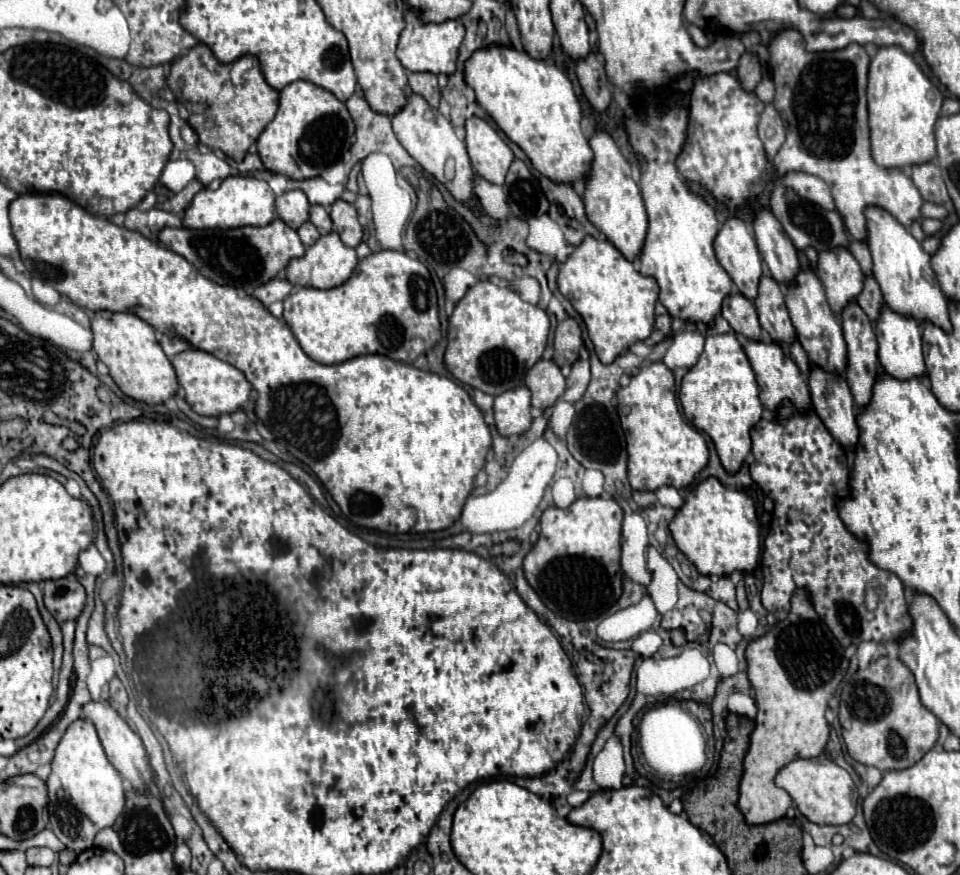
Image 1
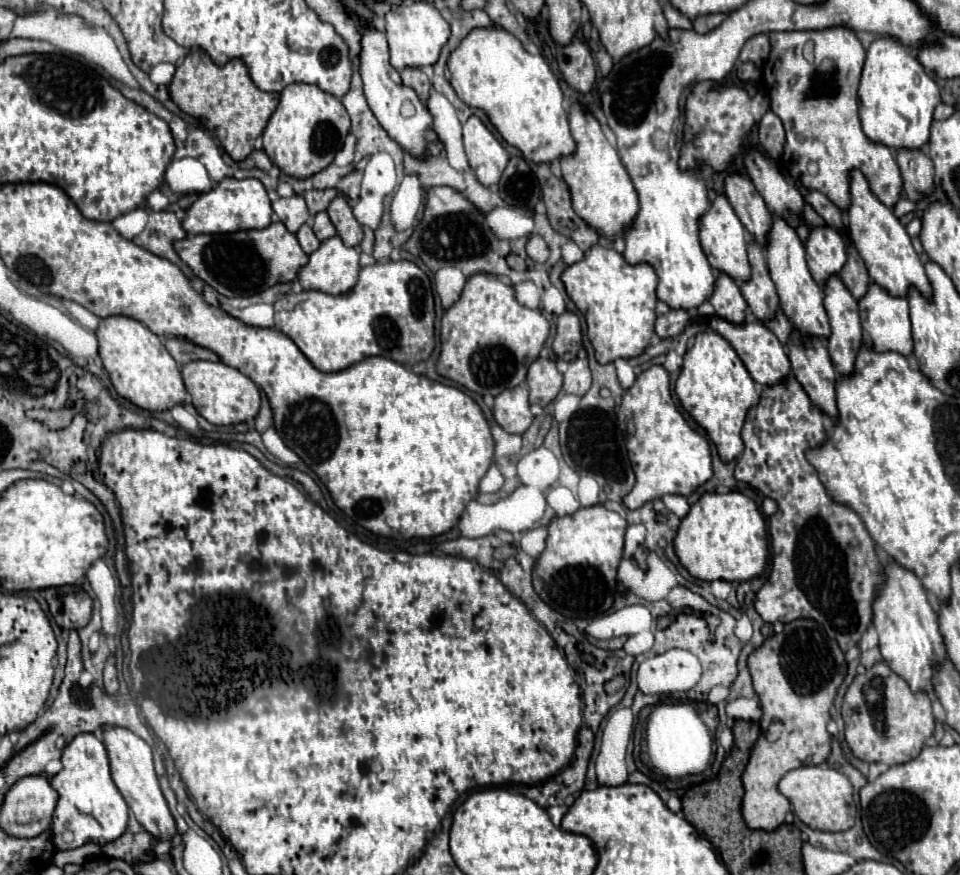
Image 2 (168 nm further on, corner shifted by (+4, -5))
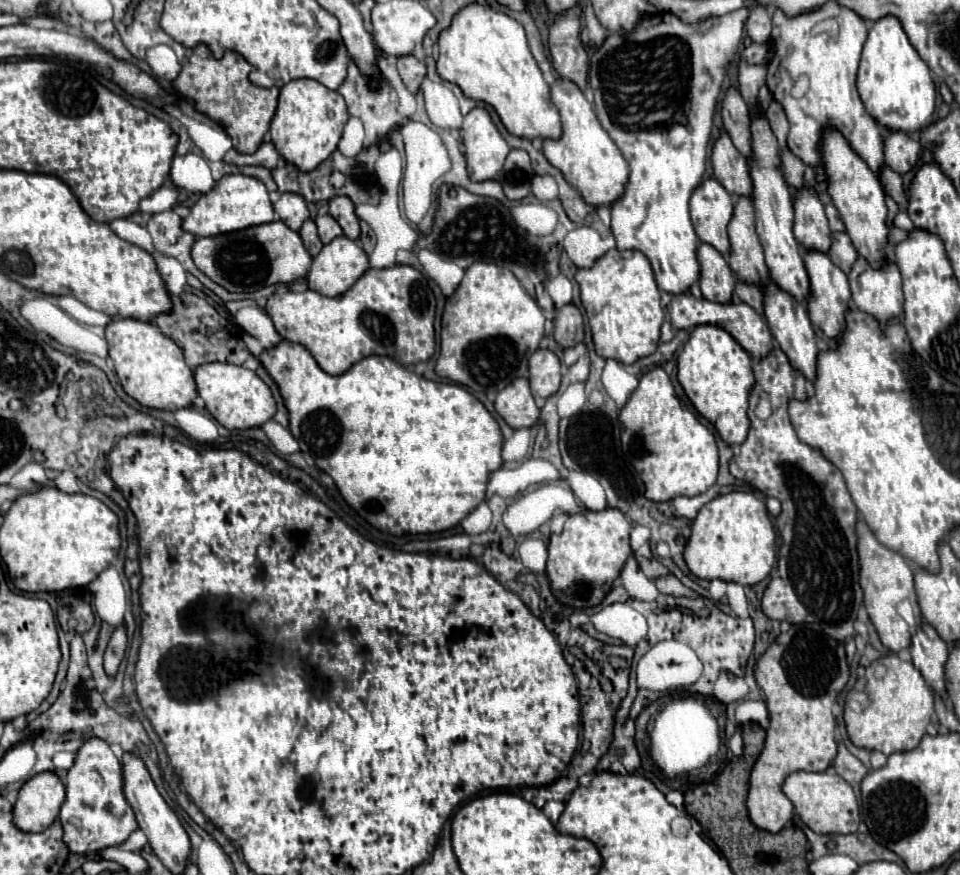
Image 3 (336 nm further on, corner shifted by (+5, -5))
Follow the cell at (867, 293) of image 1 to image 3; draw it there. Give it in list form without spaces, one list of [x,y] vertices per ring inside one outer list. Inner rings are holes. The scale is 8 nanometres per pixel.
[[[831,232],[831,248],[827,250],[827,256],[847,274],[857,258],[857,250],[845,232]]]

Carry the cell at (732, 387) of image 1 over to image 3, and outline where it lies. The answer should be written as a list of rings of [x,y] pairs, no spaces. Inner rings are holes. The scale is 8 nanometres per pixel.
[[[701,324],[697,326],[689,340],[685,342],[685,346],[681,348],[681,352],[677,354],[677,378],[685,390],[685,394],[689,396],[689,400],[693,402],[693,406],[699,410],[701,416],[705,416],[721,434],[721,438],[727,444],[741,444],[747,438],[749,432],[749,418],[747,418],[747,398],[749,398],[749,390],[753,386],[753,374],[751,374],[751,356],[741,348],[741,344],[721,326],[713,326],[713,324]]]

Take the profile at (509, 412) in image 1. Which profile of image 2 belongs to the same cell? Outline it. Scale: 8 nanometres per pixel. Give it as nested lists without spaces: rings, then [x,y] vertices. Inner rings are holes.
[[[516,386],[508,388],[494,400],[494,420],[508,432],[508,434],[524,434],[532,424],[534,416],[528,404],[528,388]]]

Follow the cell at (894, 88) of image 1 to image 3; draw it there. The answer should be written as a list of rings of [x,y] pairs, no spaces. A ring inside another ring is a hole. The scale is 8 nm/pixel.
[[[891,14],[875,20],[869,28],[857,72],[857,90],[871,118],[883,128],[917,132],[929,124],[935,110],[935,84],[929,66],[911,46],[901,22]]]

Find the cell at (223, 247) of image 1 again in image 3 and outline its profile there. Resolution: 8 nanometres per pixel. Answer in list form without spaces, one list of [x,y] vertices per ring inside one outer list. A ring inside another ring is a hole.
[[[281,220],[251,226],[247,230],[241,230],[239,234],[197,238],[191,256],[203,274],[231,292],[253,292],[279,282],[289,284],[297,278],[303,278],[309,272],[313,260],[305,250],[301,236]]]

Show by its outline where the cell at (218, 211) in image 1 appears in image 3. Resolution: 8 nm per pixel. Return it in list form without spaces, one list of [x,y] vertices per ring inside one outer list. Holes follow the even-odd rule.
[[[231,174],[231,176],[223,176],[209,194],[199,198],[199,202],[191,208],[191,214],[183,220],[183,230],[195,234],[197,238],[203,238],[203,236],[217,236],[217,234],[243,230],[247,226],[259,226],[271,222],[273,218],[275,212],[265,184],[251,176]]]

